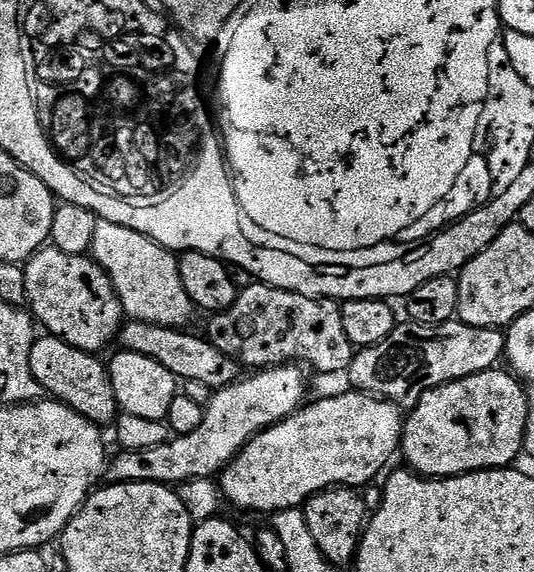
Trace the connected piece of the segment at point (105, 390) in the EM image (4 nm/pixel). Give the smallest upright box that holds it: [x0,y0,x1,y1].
[30,333,118,425]

